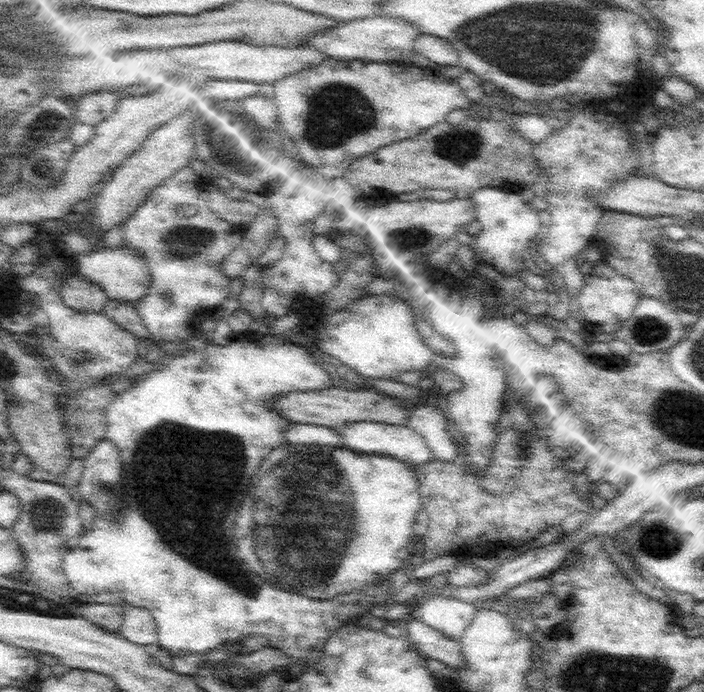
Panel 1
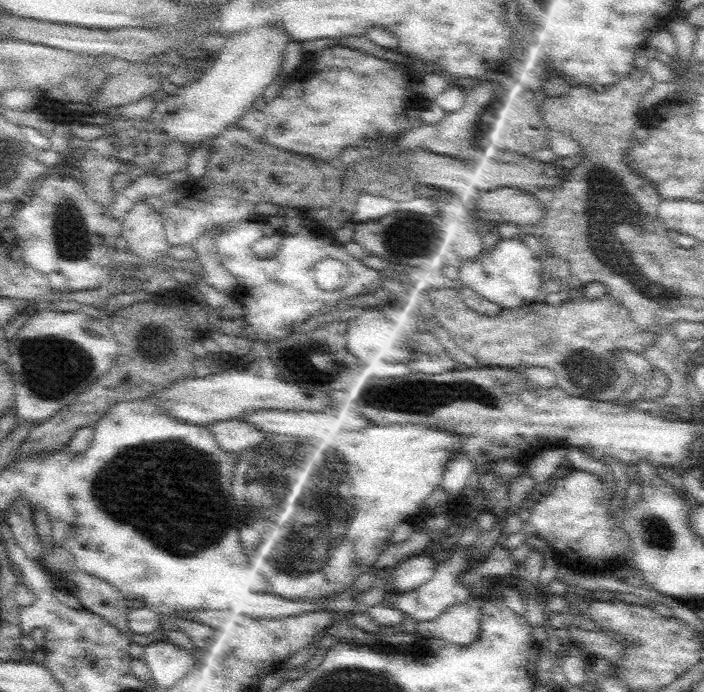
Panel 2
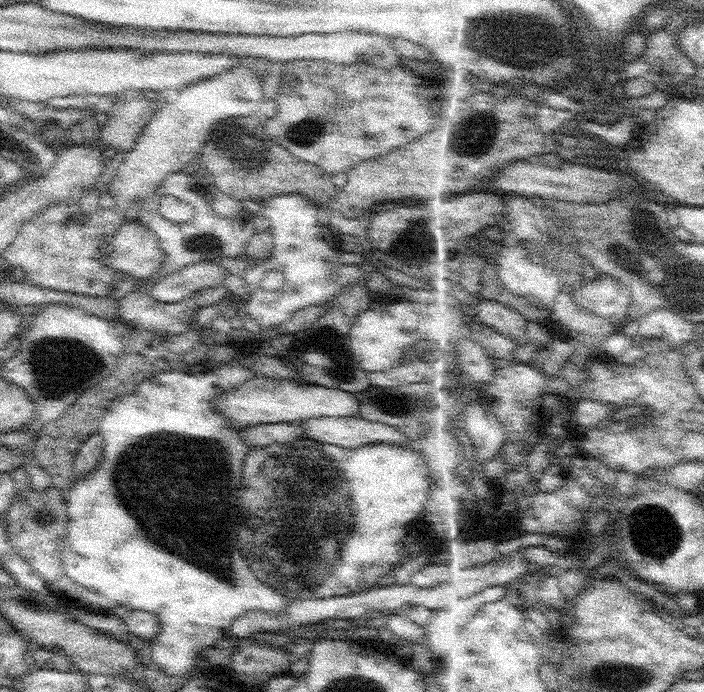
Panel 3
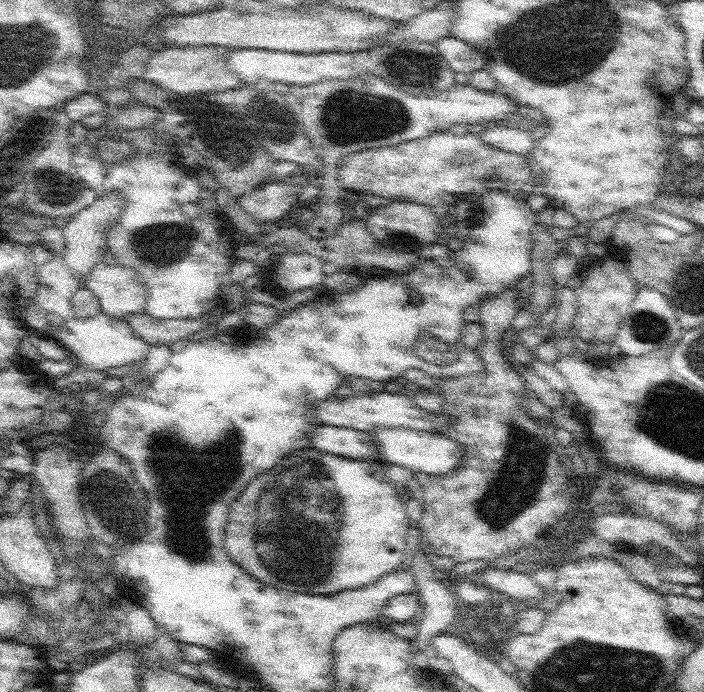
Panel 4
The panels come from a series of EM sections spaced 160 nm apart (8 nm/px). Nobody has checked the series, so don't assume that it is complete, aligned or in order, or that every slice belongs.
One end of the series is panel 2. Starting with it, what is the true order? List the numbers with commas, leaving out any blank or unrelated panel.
2, 3, 1, 4

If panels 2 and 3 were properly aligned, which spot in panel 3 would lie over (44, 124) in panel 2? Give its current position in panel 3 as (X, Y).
(46, 124)

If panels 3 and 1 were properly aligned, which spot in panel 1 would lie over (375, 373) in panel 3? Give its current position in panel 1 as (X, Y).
(378, 371)

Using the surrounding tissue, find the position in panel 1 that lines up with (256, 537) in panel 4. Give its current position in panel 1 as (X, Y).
(259, 539)

